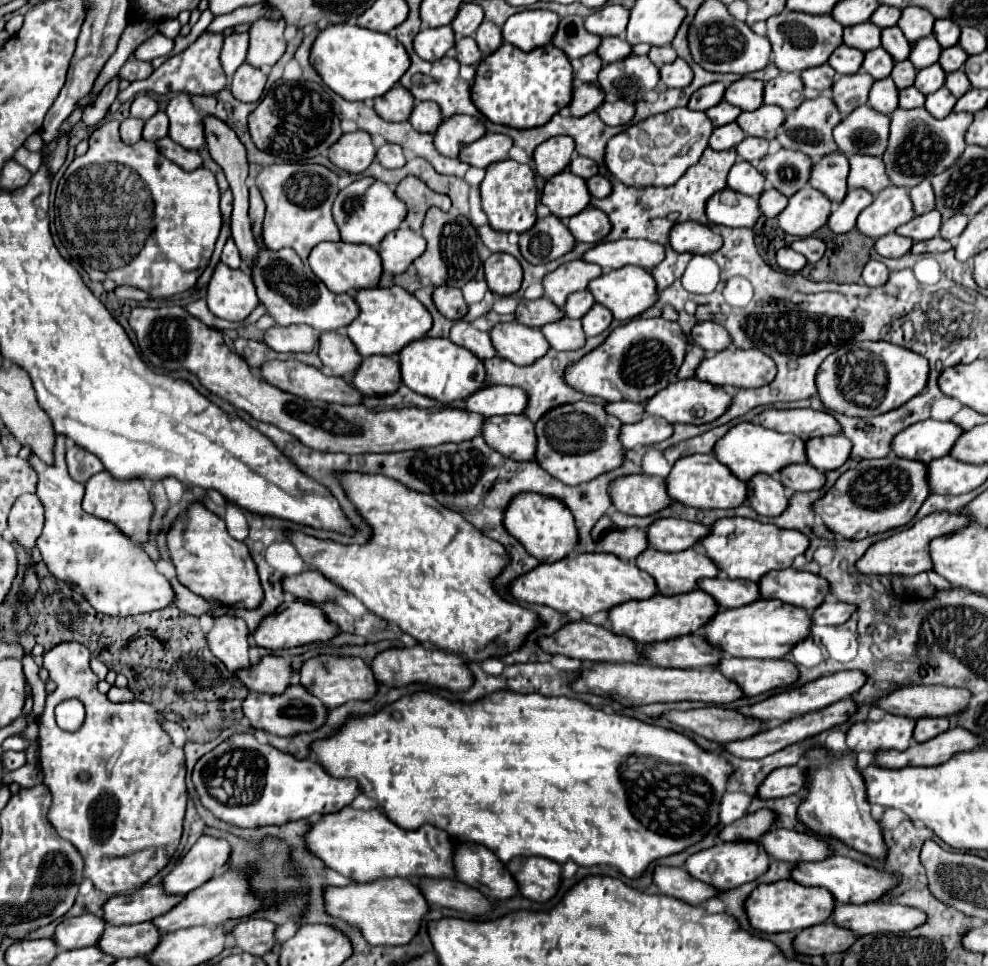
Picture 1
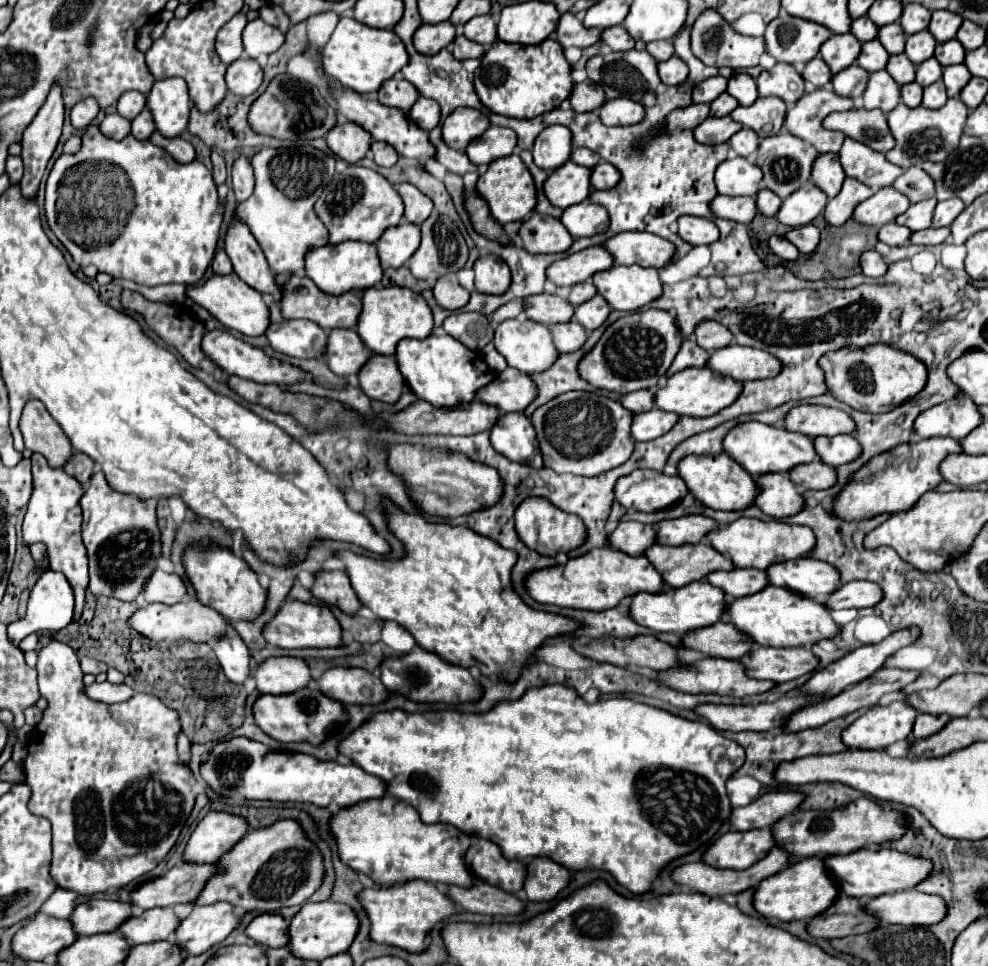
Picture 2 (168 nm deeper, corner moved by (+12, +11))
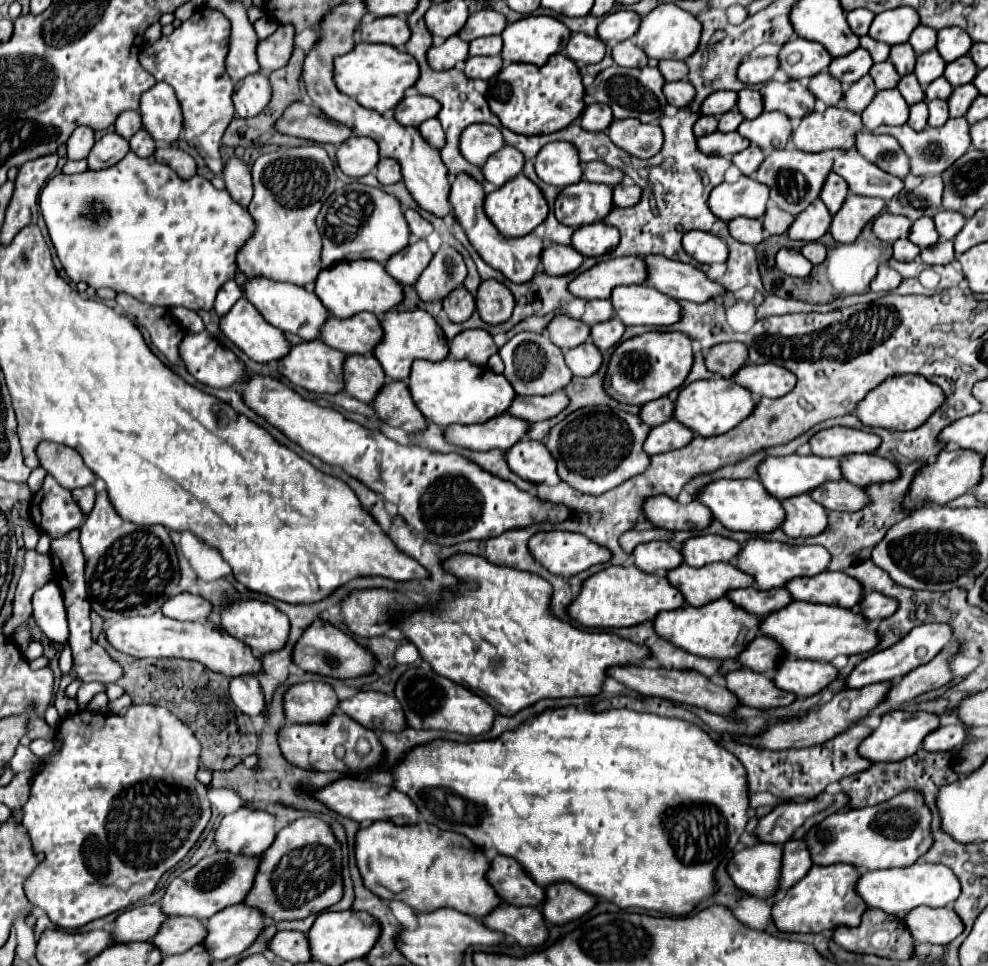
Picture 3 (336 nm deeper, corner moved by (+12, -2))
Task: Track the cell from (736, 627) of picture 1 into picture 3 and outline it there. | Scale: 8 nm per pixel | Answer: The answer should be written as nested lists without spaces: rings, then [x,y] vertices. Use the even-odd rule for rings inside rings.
[[[791,602],[785,610],[769,614],[761,622],[761,634],[779,638],[781,648],[787,656],[807,658],[819,662],[831,662],[835,656],[853,656],[871,652],[879,646],[881,638],[877,630],[867,630],[867,618],[855,610],[829,604],[811,604],[811,602]]]

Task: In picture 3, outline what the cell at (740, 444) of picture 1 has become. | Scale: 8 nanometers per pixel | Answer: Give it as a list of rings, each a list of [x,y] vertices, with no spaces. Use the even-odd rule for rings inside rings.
[[[791,454],[791,456],[779,456],[779,458],[767,458],[761,466],[759,466],[759,478],[765,486],[765,490],[779,498],[793,498],[799,494],[809,494],[815,488],[819,488],[825,482],[835,482],[835,480],[843,480],[843,472],[839,466],[839,458],[821,458],[821,456],[799,456],[799,454]]]

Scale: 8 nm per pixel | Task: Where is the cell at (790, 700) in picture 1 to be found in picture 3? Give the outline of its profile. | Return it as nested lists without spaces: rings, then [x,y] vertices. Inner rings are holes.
[[[923,624],[923,626],[917,626],[915,630],[911,630],[907,634],[907,638],[903,638],[895,646],[891,646],[887,650],[879,650],[875,654],[871,654],[869,658],[865,658],[851,672],[851,676],[847,680],[847,688],[863,688],[867,684],[875,684],[875,682],[901,680],[905,674],[909,674],[917,666],[923,666],[923,664],[931,662],[951,642],[951,638],[953,638],[953,632],[951,632],[949,624]]]

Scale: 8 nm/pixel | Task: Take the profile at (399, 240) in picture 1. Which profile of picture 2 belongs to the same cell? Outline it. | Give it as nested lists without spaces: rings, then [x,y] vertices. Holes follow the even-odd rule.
[[[401,223],[397,227],[389,227],[377,241],[377,253],[383,267],[399,269],[407,263],[407,259],[419,247],[421,233],[413,223]]]

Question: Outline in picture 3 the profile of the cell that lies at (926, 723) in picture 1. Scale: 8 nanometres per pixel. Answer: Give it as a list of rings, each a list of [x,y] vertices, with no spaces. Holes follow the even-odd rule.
[[[947,724],[947,726],[939,726],[939,730],[931,732],[925,742],[923,748],[931,750],[931,752],[949,752],[957,746],[961,746],[965,740],[965,726],[963,724]]]

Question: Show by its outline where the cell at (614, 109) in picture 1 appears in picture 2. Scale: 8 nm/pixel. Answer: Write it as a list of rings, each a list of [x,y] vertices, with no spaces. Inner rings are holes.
[[[609,99],[599,107],[599,117],[605,125],[633,125],[643,119],[643,105],[631,99]]]

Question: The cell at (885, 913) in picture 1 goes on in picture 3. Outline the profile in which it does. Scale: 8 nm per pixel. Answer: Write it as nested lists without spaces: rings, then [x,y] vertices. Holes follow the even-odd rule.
[[[919,906],[903,922],[919,944],[949,944],[963,932],[963,922],[953,908]]]

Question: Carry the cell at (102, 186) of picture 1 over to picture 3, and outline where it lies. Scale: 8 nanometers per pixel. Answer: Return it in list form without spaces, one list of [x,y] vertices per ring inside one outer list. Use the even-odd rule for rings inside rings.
[[[131,152],[107,170],[53,176],[41,190],[39,210],[69,280],[87,282],[91,288],[107,286],[151,306],[185,306],[189,310],[213,310],[219,288],[235,278],[237,252],[255,232],[249,210],[237,204],[227,190],[213,188],[207,178],[197,174],[181,180],[153,156],[139,158]]]

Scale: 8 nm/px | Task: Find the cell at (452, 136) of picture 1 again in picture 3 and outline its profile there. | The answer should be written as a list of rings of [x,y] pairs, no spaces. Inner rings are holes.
[[[473,124],[467,126],[461,134],[461,154],[467,158],[467,162],[475,166],[483,166],[487,158],[495,152],[499,152],[505,146],[503,134],[499,128],[491,124]]]

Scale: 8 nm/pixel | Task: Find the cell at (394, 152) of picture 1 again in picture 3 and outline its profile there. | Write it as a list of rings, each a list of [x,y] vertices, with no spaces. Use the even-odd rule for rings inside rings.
[[[381,158],[379,162],[379,168],[375,170],[377,178],[381,184],[395,184],[401,180],[401,166],[397,160],[391,160],[391,158]]]

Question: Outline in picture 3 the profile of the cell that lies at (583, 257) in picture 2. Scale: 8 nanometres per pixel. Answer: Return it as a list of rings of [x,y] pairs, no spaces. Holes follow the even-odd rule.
[[[613,258],[579,274],[569,290],[583,300],[605,300],[611,298],[613,288],[643,284],[645,280],[647,264],[641,258]]]

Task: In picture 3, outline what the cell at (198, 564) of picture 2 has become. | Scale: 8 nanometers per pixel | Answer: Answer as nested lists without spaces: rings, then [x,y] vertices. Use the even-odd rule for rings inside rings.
[[[253,600],[251,602],[233,602],[223,608],[221,622],[223,622],[223,628],[231,636],[245,642],[253,650],[253,654],[277,652],[287,644],[287,638],[289,638],[289,618],[269,602],[253,602]]]

